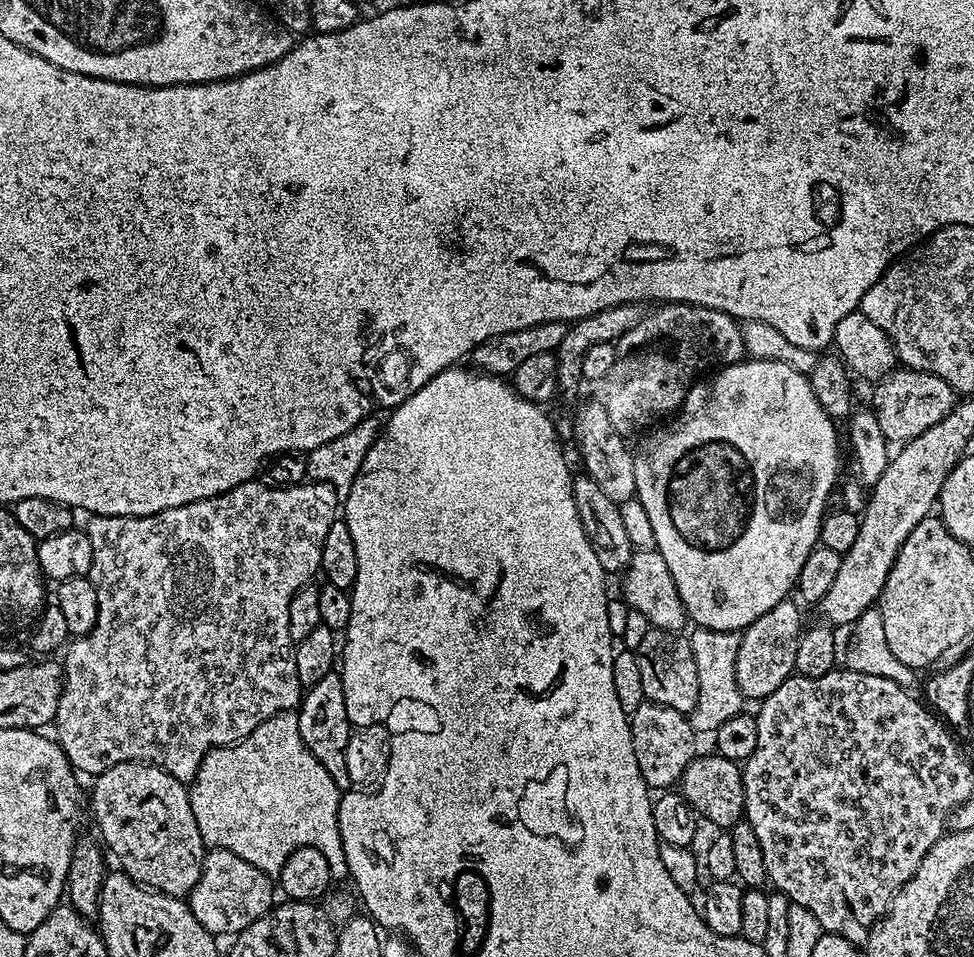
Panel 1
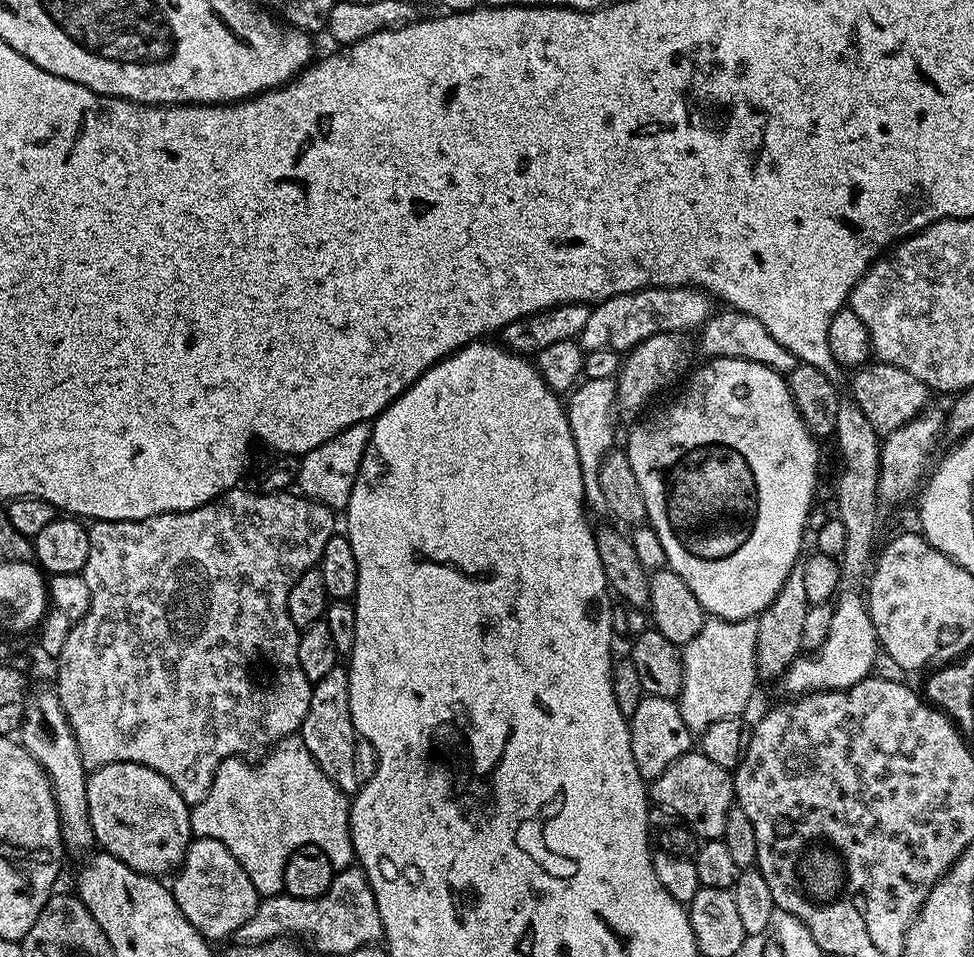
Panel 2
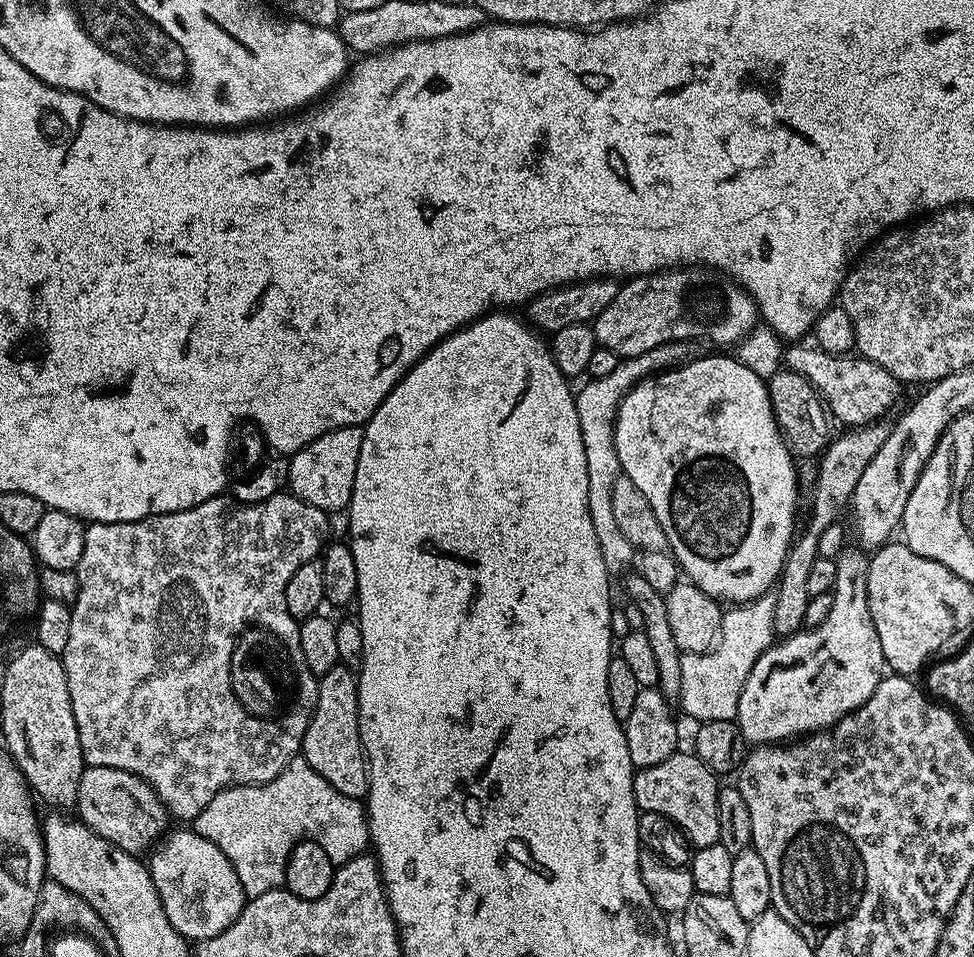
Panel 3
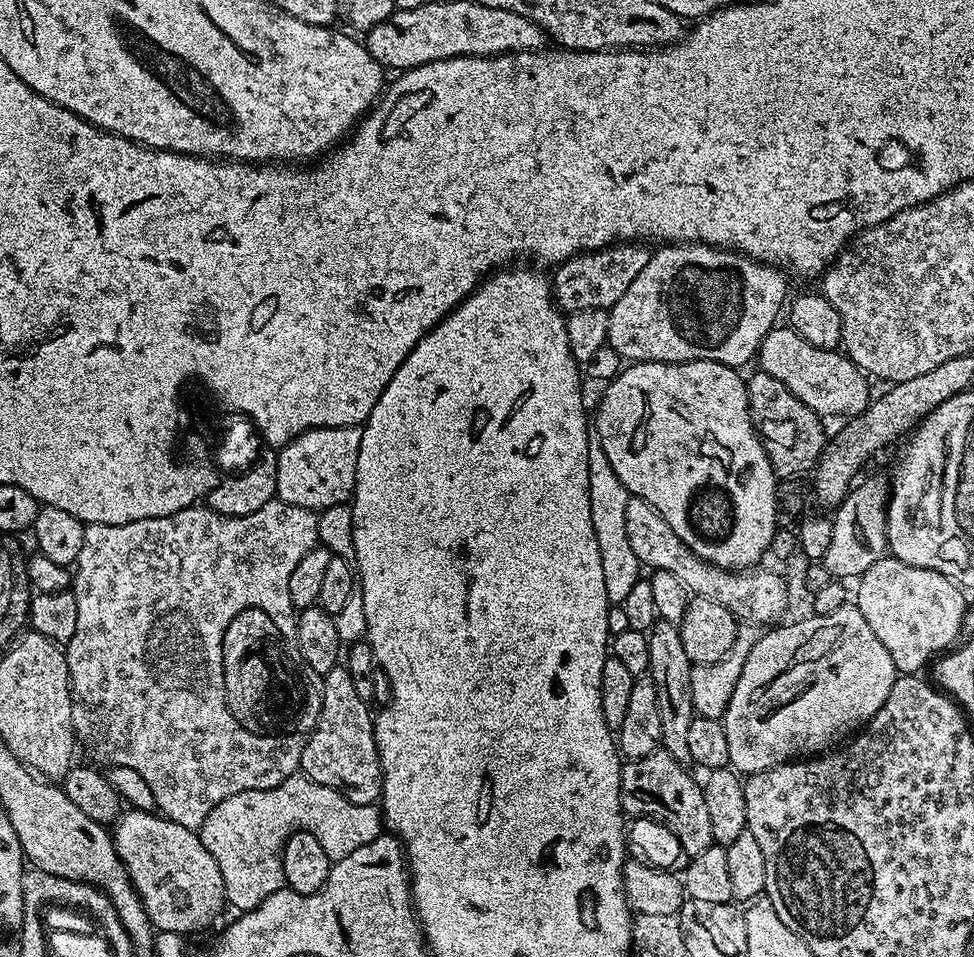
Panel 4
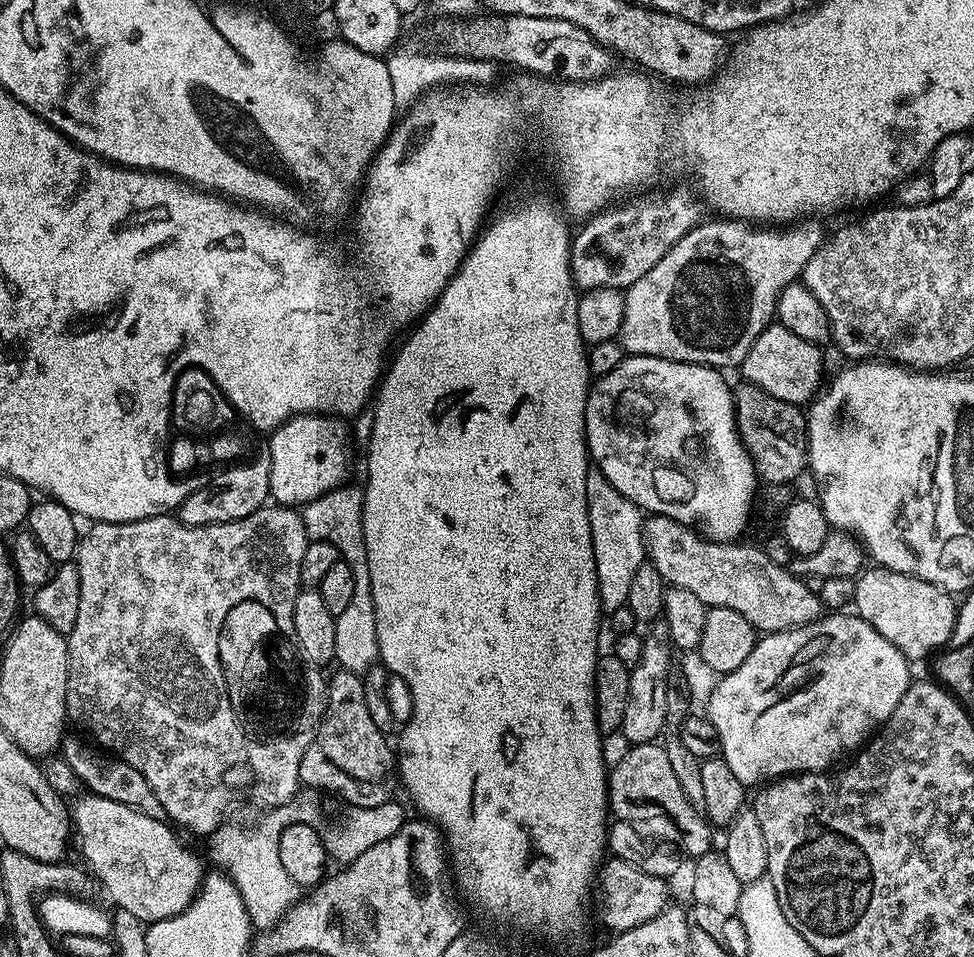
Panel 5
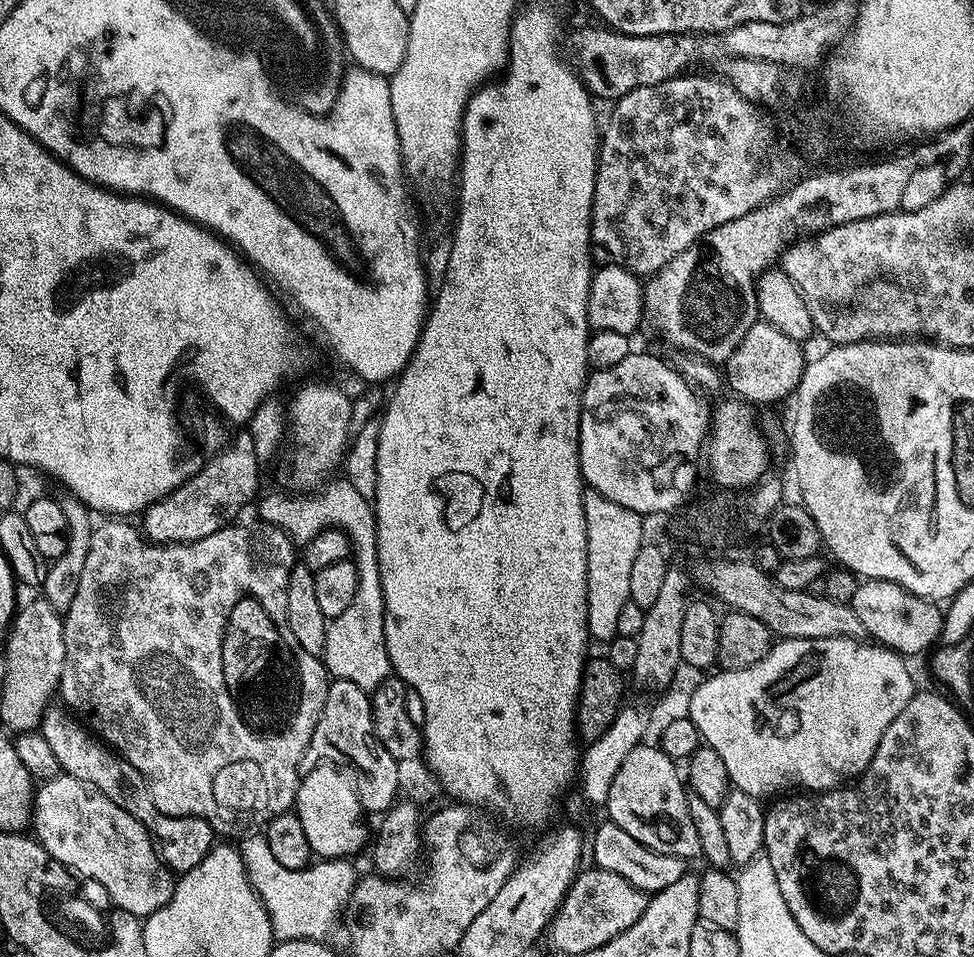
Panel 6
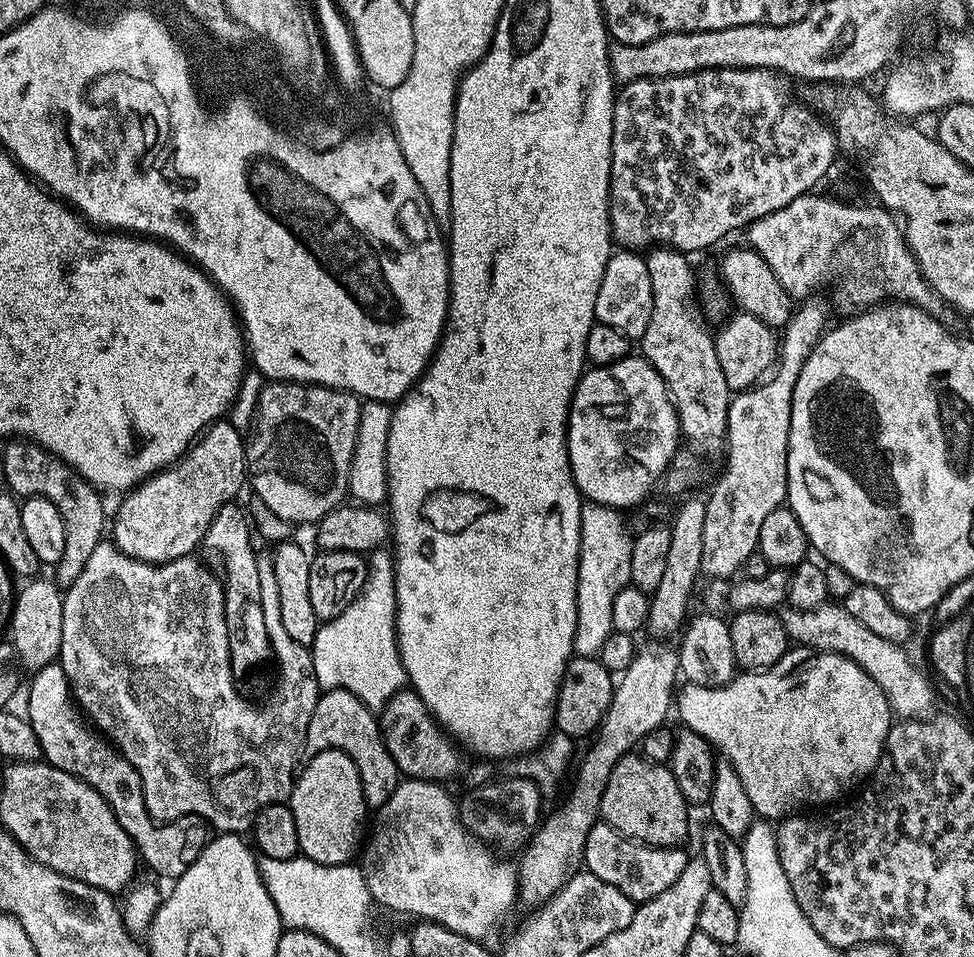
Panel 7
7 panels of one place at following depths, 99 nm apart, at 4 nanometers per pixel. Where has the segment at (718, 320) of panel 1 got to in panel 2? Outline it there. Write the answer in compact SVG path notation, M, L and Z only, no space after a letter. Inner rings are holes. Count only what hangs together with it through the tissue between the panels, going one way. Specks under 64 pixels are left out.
M663 332L646 338L637 348L631 349L623 357L620 371L615 377L617 409L624 412L636 412L651 396L672 388L680 380L684 371L689 371L688 363L694 356L694 344L682 332ZM688 368L688 369L687 369Z

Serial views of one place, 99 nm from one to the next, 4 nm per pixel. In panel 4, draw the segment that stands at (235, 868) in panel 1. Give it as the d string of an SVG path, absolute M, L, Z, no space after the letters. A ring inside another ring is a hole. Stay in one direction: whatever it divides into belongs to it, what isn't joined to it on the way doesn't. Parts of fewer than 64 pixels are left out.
M135 810L125 811L114 827L116 853L156 932L189 934L215 922L216 915L226 908L222 870L193 829L178 826L155 811Z

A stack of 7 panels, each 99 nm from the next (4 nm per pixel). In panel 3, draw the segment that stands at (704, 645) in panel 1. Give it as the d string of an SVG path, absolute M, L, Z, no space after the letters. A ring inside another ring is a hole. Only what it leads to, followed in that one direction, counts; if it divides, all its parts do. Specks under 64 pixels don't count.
M771 588L764 592L758 599L747 601L727 609L724 612L722 626L720 627L720 640L716 649L711 652L687 652L680 657L682 662L682 686L678 697L682 702L683 710L697 723L706 721L728 721L733 720L737 714L738 698L741 696L742 688L746 684L750 670L754 662L771 647L776 638L776 627L774 626L774 614L778 606L779 594L777 589Z

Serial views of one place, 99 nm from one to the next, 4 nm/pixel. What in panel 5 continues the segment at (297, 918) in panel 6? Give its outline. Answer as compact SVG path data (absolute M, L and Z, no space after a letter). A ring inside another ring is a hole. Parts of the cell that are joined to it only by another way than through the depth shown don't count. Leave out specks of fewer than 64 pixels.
M308 796L305 800L293 798L287 804L269 807L268 812L257 824L247 828L244 824L221 823L220 827L207 837L208 856L215 867L228 877L228 881L236 887L242 902L246 906L246 914L252 920L253 929L272 928L279 923L301 899L300 885L282 870L282 858L278 858L278 838L282 838L282 830L291 824L311 824L316 821L316 800Z

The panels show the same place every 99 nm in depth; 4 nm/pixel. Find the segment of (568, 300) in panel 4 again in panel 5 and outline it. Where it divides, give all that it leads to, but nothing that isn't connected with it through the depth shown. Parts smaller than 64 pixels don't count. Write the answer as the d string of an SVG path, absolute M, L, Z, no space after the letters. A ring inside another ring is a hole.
M695 191L668 192L651 204L636 200L633 204L609 206L589 216L572 238L570 266L577 289L589 292L595 288L627 290L650 266L654 266L690 229L701 223L705 215L701 197Z

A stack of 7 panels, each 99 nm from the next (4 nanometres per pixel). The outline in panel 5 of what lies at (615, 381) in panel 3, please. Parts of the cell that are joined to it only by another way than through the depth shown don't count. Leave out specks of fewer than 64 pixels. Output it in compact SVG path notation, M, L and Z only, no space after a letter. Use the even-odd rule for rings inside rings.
M595 466L586 474L586 502L590 518L590 538L594 542L594 570L598 574L598 598L601 609L611 614L625 607L630 594L630 582L638 568L646 562L644 551L645 513L630 498L618 494L614 486Z

